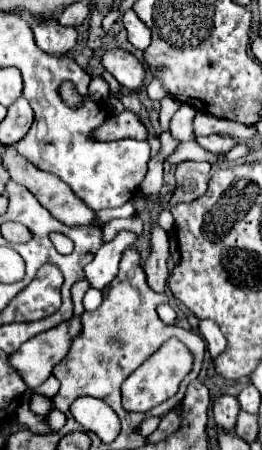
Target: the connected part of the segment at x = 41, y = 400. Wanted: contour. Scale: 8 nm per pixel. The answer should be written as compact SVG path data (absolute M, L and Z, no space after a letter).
M34 394L32 400L30 400L30 410L32 410L34 414L38 414L38 416L48 414L48 412L52 410L50 406L52 406L52 404L50 404L50 400L48 400L46 396L38 396L38 394Z

